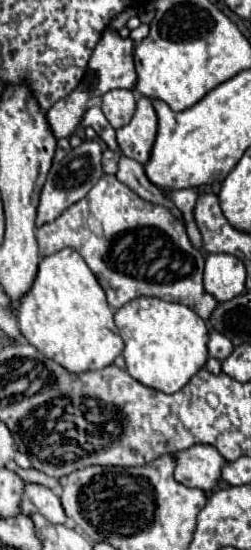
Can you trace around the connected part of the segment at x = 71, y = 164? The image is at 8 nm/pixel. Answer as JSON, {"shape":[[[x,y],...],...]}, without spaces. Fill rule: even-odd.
{"shape":[[[84,140],[78,148],[74,148],[62,162],[54,162],[48,178],[44,182],[42,194],[40,194],[40,204],[38,204],[38,216],[36,216],[36,226],[44,226],[54,222],[58,216],[62,216],[64,210],[68,210],[72,204],[76,204],[78,200],[82,200],[90,188],[100,180],[102,172],[102,146],[96,140]]]}

